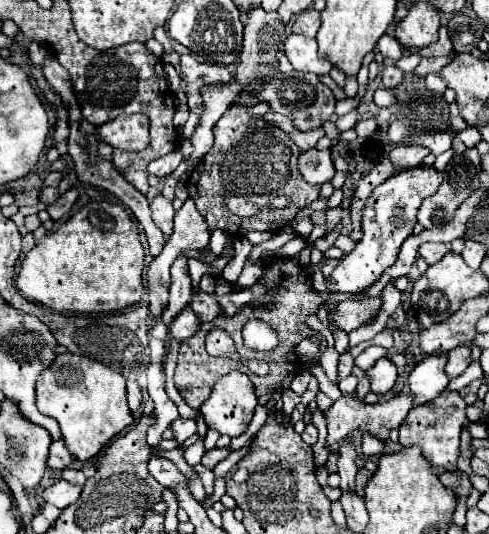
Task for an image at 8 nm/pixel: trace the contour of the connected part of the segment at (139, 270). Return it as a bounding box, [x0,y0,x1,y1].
[17,201,145,313]

